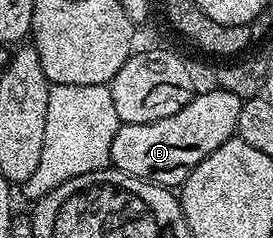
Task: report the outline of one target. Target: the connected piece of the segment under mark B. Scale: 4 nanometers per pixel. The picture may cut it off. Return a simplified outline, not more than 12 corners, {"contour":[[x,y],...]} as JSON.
{"contour":[[213,90],[121,124],[113,170],[171,189],[235,138],[243,99]]}

